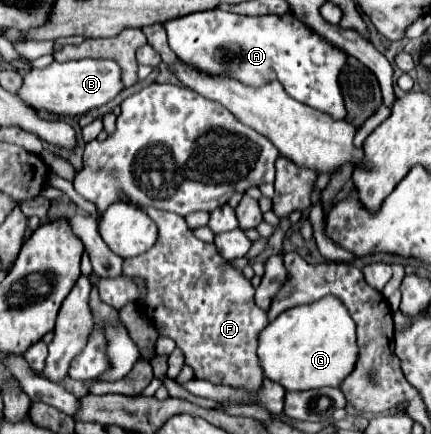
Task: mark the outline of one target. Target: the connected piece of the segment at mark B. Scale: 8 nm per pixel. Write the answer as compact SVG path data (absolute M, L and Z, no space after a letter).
M80 59L70 63L52 63L46 69L30 69L24 77L22 87L16 91L26 105L36 111L46 111L54 115L86 115L88 111L106 105L122 91L120 69L114 61L106 59Z

